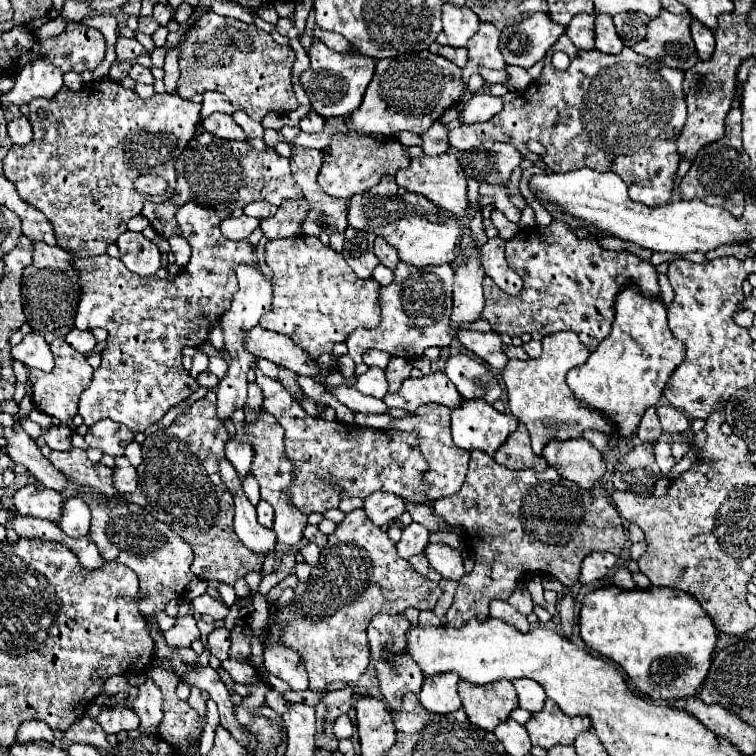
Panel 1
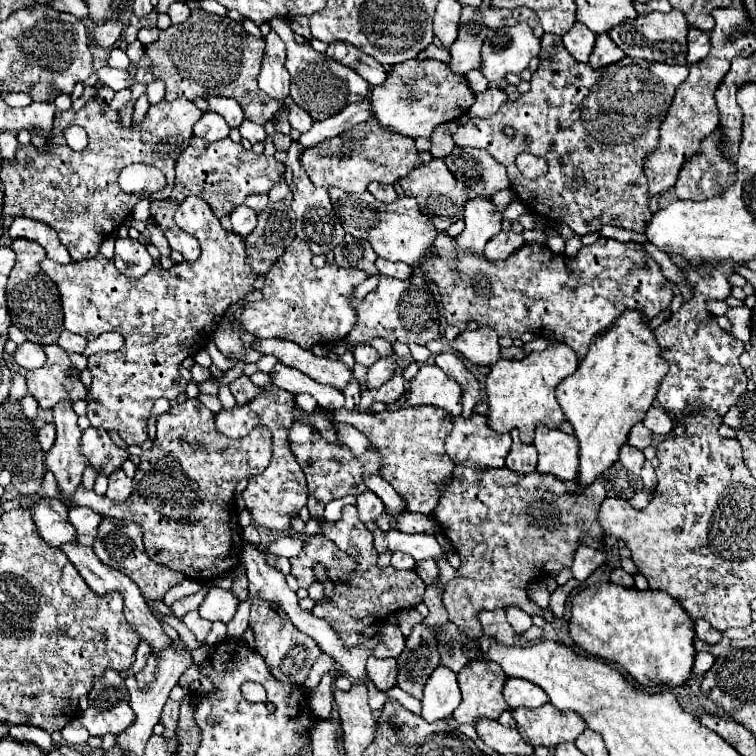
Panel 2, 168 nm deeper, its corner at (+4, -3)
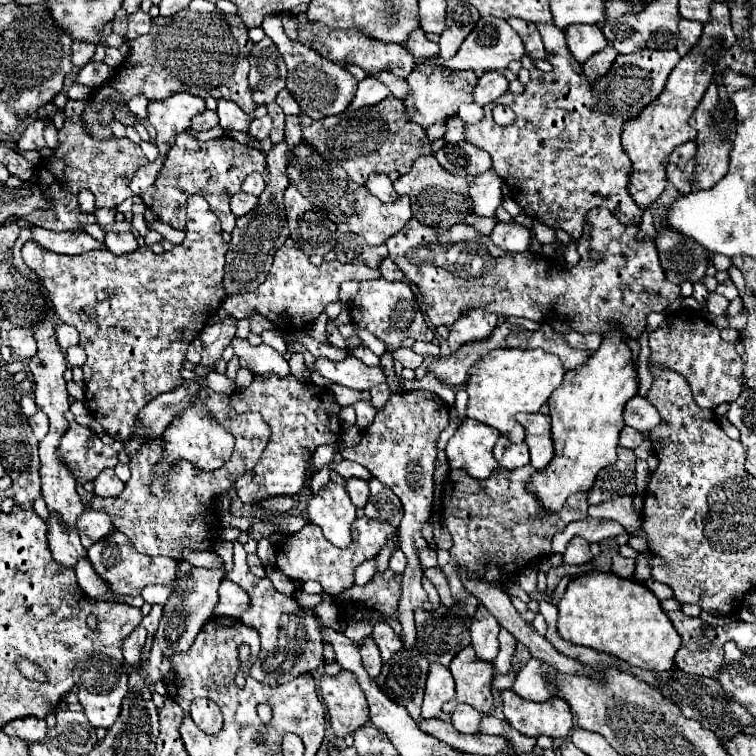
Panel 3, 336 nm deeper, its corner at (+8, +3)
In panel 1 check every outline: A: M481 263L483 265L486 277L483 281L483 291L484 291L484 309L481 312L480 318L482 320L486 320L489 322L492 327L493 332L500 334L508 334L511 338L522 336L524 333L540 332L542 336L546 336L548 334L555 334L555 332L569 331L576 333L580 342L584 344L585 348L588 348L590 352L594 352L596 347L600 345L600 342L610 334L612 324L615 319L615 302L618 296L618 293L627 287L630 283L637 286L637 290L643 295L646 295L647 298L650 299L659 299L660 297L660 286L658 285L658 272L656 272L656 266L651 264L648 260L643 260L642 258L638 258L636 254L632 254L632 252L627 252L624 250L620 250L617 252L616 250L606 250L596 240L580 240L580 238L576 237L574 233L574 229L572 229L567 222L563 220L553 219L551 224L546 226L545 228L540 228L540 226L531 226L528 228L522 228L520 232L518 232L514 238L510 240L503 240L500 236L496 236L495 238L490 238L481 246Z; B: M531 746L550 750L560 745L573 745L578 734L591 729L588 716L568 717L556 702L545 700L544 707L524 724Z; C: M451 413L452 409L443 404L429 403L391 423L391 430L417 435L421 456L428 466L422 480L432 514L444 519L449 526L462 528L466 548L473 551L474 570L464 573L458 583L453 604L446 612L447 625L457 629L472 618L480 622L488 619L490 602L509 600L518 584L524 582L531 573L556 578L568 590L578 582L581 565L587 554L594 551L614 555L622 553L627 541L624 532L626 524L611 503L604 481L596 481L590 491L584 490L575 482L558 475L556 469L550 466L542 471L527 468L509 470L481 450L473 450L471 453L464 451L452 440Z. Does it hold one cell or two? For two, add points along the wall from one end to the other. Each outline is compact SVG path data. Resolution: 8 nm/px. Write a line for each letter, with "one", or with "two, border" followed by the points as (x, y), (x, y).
A: two, border (507, 241), (504, 257), (522, 282), (520, 290), (511, 295), (486, 277)
B: one
C: two, border (471, 453), (467, 471), (459, 490), (451, 495), (436, 499), (431, 503)

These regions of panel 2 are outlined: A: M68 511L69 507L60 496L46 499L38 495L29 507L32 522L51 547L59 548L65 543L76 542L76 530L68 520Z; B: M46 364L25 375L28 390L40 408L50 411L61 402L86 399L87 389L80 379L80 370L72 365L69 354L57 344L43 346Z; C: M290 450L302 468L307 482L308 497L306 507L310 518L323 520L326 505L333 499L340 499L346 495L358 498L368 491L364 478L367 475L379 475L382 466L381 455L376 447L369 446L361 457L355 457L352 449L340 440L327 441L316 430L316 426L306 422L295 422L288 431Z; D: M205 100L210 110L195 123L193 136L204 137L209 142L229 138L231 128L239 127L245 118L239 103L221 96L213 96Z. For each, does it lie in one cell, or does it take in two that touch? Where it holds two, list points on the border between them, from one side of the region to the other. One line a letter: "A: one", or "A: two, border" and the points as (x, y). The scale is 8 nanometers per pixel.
A: one
B: one
C: one
D: two, border (209, 110), (219, 114), (231, 127)

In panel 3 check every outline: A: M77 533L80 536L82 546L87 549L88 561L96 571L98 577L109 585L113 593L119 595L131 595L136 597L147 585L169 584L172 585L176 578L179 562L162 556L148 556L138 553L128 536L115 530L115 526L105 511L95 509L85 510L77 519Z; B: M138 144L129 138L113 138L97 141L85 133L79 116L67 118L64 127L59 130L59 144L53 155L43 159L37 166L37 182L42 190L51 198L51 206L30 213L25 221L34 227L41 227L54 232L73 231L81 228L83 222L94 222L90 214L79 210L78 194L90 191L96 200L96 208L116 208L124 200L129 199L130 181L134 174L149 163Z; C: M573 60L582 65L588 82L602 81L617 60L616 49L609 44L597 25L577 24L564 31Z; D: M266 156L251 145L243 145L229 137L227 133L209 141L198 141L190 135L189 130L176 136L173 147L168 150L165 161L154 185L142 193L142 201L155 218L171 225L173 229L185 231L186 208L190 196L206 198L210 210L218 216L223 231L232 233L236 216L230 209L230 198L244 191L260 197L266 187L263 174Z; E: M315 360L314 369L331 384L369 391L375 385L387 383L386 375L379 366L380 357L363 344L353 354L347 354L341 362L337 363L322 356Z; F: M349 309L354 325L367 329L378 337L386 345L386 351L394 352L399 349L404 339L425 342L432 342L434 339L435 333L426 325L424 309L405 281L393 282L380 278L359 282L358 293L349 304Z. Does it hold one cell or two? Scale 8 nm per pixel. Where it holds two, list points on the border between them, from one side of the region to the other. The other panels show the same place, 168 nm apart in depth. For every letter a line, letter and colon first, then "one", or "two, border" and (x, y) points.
A: two, border (115, 531), (92, 544), (87, 550)
B: one
C: two, border (609, 44), (592, 54), (582, 65)
D: two, border (262, 173), (258, 171), (252, 172), (243, 181), (240, 186), (241, 190)
E: two, border (352, 354), (365, 363), (378, 366)
F: one

